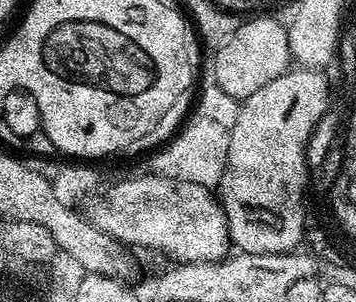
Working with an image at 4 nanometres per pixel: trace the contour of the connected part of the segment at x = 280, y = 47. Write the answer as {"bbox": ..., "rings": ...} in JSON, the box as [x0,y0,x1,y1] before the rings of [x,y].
{"bbox":[212,17,291,100],"rings":[[[280,17],[245,18],[233,35],[224,39],[216,47],[213,58],[212,81],[219,88],[238,100],[244,100],[259,88],[266,87],[277,77],[281,77],[291,66],[288,32],[286,23]]]}

